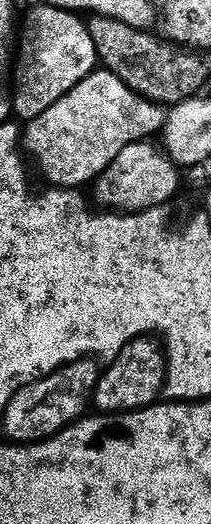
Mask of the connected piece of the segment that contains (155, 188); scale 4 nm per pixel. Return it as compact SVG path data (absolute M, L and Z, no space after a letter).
M143 141L141 143L133 143L128 145L128 149L120 152L120 157L116 157L116 161L112 161L112 165L108 165L108 169L104 169L104 173L98 176L92 184L94 190L93 202L99 208L107 211L117 211L119 213L137 213L147 211L153 207L167 206L178 195L178 190L182 187L182 175L178 164L170 160L170 156L166 154L161 146L153 147L153 142Z

